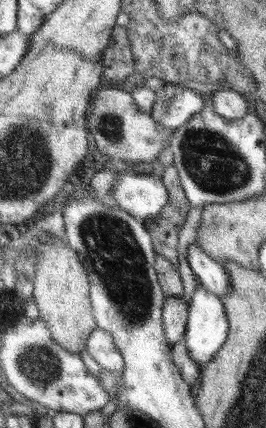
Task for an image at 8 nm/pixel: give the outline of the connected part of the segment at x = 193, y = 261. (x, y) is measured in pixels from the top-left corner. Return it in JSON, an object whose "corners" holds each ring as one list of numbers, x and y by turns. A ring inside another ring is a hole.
{"corners":[[194,241,187,248,188,263,197,275,199,285,215,293,225,295,229,291,229,274,221,262,207,257,207,253]]}

